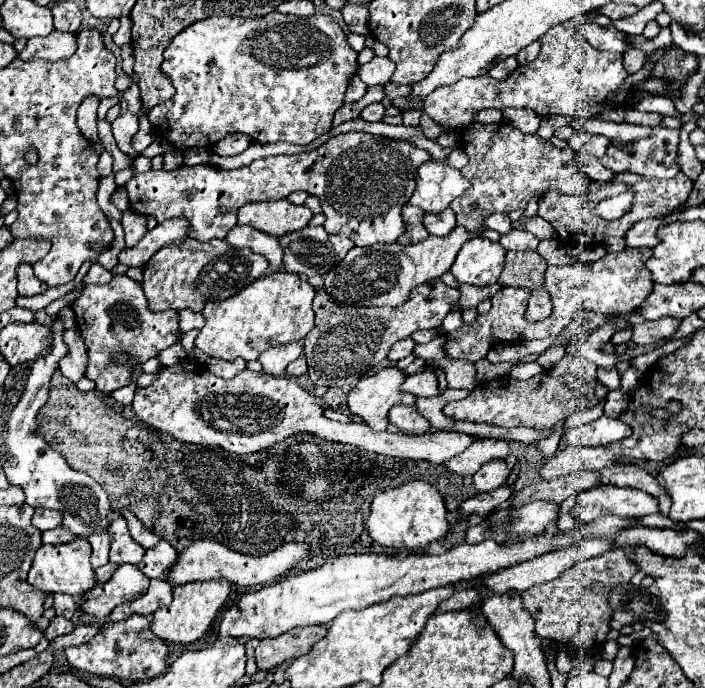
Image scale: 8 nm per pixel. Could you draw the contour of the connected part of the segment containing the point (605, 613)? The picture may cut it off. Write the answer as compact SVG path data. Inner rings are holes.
M616 549L600 557L572 565L572 569L564 571L560 577L556 577L556 581L548 581L544 585L526 589L522 593L522 599L526 609L536 621L536 635L552 637L556 643L570 639L572 645L576 647L575 653L580 654L582 660L592 657L590 654L594 654L594 649L591 648L593 645L604 643L606 633L610 631L610 617L612 617L612 609L608 607L606 599L592 593L594 579L604 577L604 585L616 585L622 581L630 581L636 571L638 567L632 565L632 559L624 551Z

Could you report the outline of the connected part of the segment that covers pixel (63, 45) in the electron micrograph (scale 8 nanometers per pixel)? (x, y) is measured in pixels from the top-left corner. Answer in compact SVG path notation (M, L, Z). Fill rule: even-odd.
M54 31L48 37L30 39L18 57L24 61L32 61L32 59L60 61L72 57L72 53L76 53L76 33Z

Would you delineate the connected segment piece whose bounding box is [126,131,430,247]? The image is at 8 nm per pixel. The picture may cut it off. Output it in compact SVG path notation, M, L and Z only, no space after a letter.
M350 131L342 135L330 137L324 145L310 153L298 153L298 155L276 155L276 157L264 157L258 161L252 161L246 167L224 171L216 169L212 165L182 165L174 171L146 171L136 173L128 183L128 195L130 195L130 209L142 215L154 215L158 223L172 219L172 217L186 217L192 225L190 237L196 241L210 241L214 237L224 239L230 227L236 225L236 211L240 205L248 201L278 201L286 199L292 191L306 191L320 199L322 211L324 211L324 229L328 233L344 235L358 247L368 247L374 243L396 243L398 237L404 233L404 221L400 217L400 207L404 207L416 187L416 169L430 159L428 151L418 151L418 147L410 141L394 141L382 135L362 133L362 131Z

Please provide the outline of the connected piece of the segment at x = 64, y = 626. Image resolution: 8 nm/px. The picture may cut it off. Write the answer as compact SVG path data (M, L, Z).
M54 617L54 621L50 623L50 627L44 631L44 635L46 635L50 641L54 641L54 639L60 637L60 635L72 633L72 629L74 629L72 621L68 621L68 619L64 619L64 617Z

